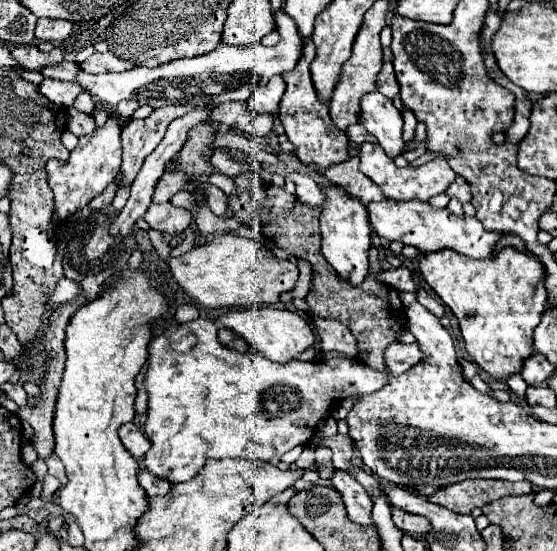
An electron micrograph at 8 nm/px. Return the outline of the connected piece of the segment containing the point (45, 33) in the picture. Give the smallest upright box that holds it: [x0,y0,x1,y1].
[35,18,73,42]

